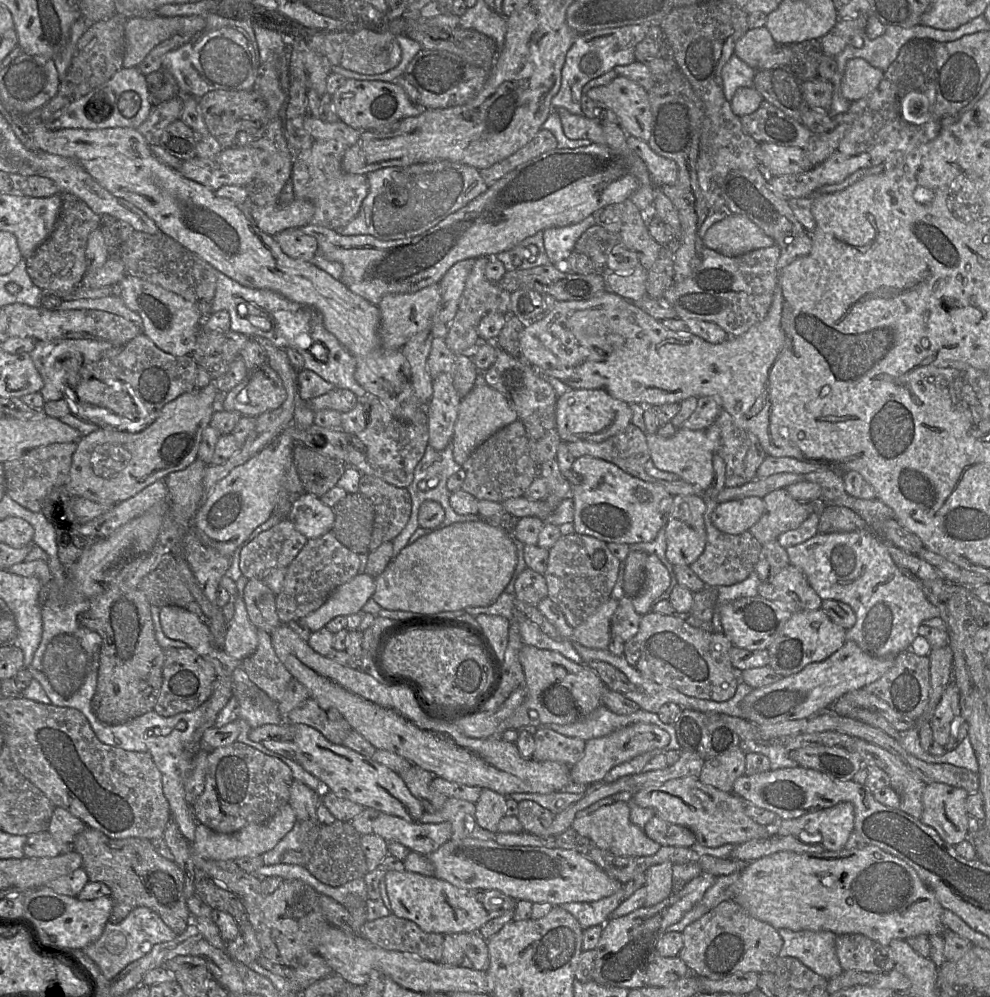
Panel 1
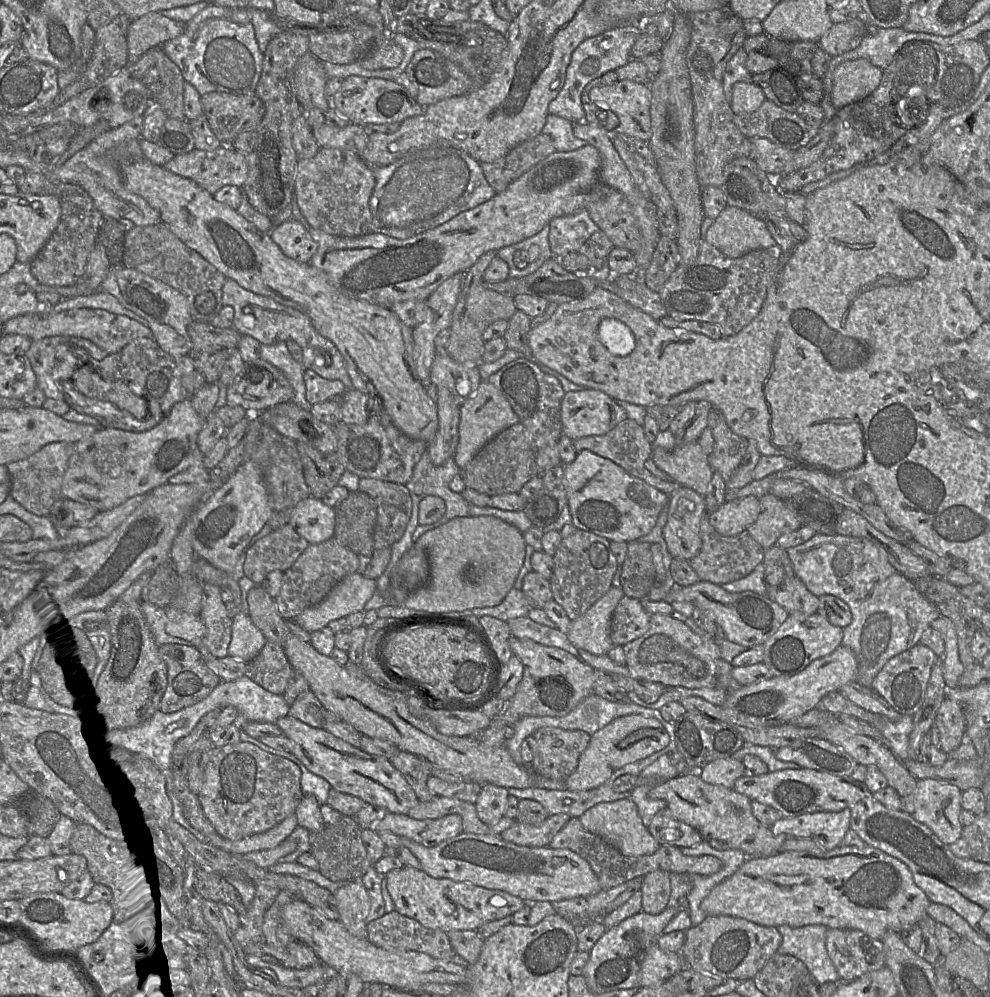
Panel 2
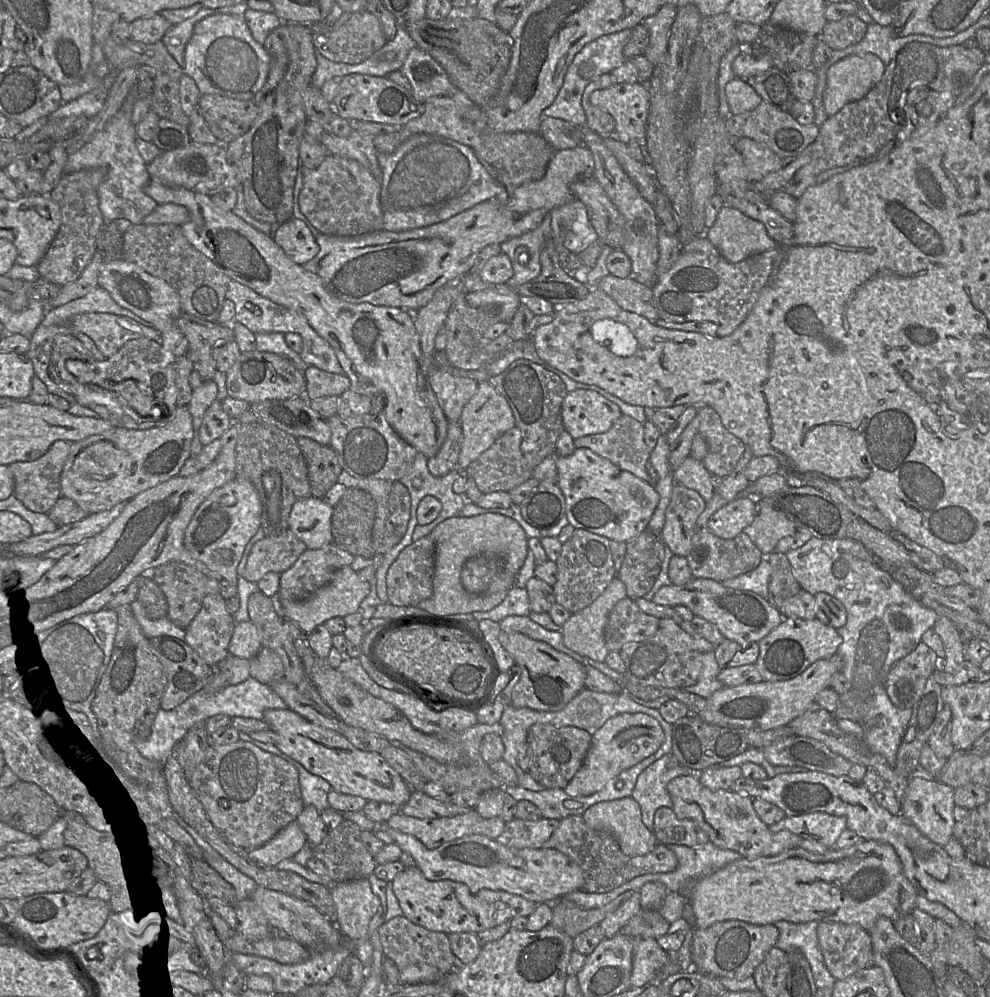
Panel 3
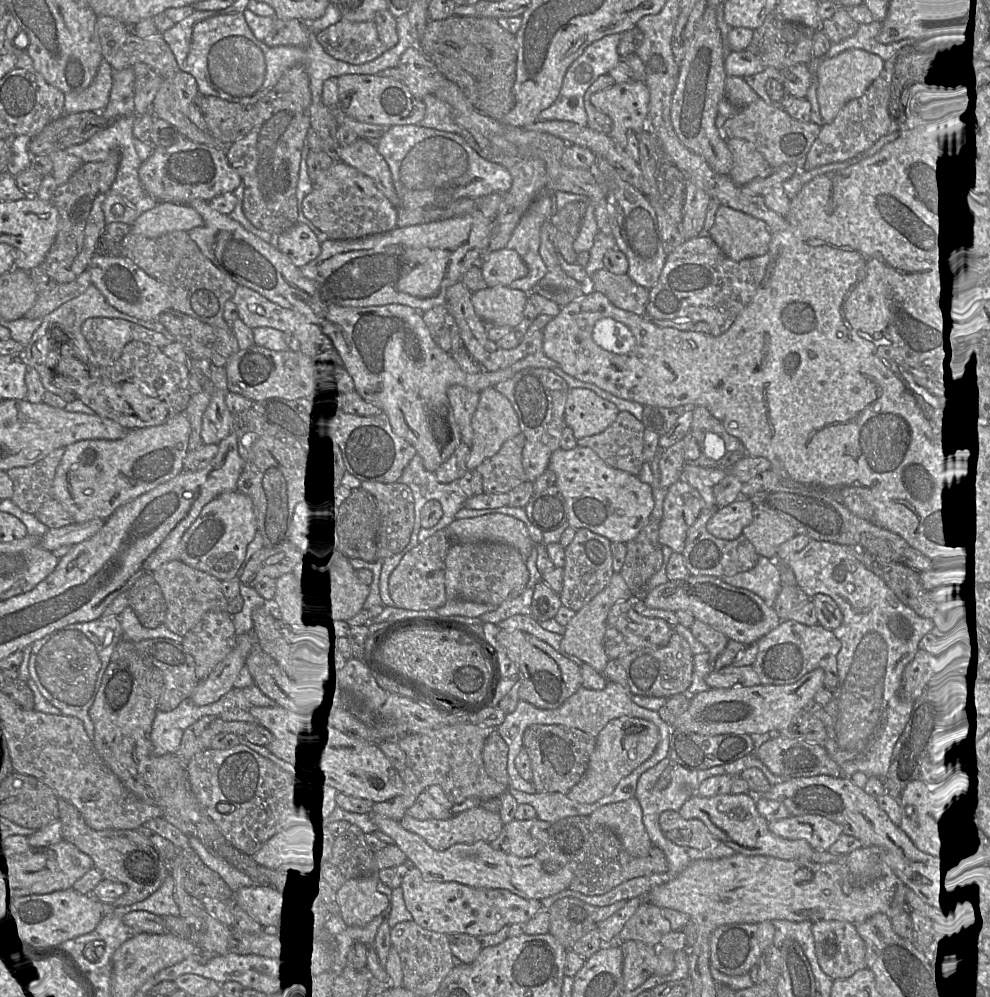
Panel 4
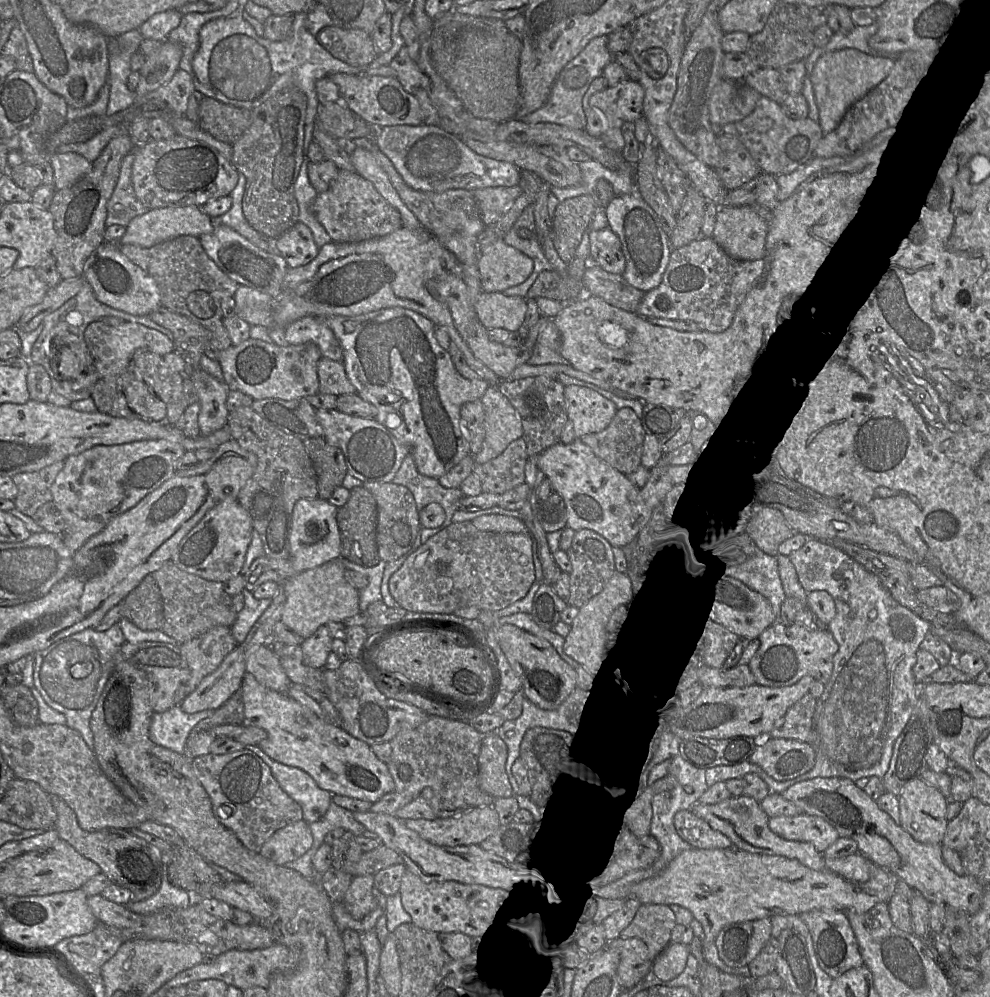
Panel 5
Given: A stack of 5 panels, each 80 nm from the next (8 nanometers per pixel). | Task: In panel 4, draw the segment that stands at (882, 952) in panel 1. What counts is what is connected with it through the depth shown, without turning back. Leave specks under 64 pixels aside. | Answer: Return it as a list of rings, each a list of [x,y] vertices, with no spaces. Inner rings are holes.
[[[818,920],[813,922],[812,933],[818,962],[833,980],[846,979],[867,968],[865,942],[855,923]]]

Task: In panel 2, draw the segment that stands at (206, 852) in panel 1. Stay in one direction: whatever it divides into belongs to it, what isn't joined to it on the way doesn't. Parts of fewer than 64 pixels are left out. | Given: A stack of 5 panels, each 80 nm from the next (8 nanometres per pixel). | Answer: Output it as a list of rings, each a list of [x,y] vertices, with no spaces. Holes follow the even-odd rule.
[[[293,813],[266,832],[254,834],[238,841],[231,841],[227,852],[243,856],[249,852],[274,848],[285,840],[297,826],[297,819]]]

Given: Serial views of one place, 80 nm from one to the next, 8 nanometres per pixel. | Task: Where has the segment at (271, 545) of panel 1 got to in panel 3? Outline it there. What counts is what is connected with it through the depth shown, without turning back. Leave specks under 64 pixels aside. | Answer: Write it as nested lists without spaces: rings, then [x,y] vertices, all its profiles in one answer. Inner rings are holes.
[[[289,528],[279,536],[266,536],[253,545],[241,576],[257,583],[266,573],[281,574],[289,569],[306,549],[305,543]]]

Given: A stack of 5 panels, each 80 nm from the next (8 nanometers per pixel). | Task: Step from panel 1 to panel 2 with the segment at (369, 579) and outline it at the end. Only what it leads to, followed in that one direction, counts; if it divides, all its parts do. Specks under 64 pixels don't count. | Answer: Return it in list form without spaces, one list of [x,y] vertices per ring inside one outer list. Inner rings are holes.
[[[354,572],[336,584],[321,602],[305,609],[294,620],[304,630],[312,633],[334,619],[364,611],[365,604],[376,590],[375,579]]]

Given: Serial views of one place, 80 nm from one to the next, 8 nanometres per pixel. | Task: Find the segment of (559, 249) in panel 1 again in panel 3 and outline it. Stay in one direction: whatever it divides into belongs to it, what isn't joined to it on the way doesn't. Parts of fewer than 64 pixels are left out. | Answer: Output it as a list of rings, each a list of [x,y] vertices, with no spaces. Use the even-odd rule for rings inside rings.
[[[577,198],[551,211],[551,235],[555,246],[557,243],[563,243],[565,248],[575,254],[579,254],[598,240],[598,234],[589,220],[586,206]]]

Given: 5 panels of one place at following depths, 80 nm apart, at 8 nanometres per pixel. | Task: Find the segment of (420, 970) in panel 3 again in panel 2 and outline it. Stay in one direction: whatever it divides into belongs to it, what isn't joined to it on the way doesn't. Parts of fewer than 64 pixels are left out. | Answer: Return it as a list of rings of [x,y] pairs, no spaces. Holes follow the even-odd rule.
[[[396,911],[367,923],[366,929],[367,939],[385,950],[415,951],[447,962],[456,954],[447,933],[425,928]]]

